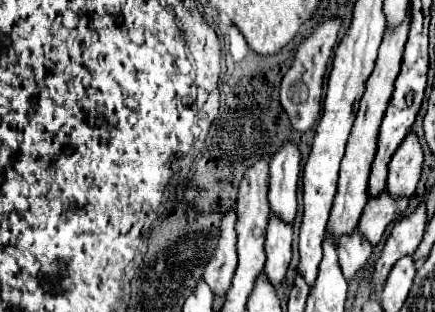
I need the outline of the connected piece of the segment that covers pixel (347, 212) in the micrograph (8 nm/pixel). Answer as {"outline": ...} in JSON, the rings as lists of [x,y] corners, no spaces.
{"outline":[[[409,17],[397,29],[385,31],[383,43],[379,47],[379,57],[377,57],[375,69],[373,69],[371,77],[367,79],[367,89],[365,89],[365,95],[361,99],[361,107],[357,111],[357,119],[355,119],[355,125],[353,125],[349,141],[347,141],[345,157],[341,161],[337,195],[335,195],[333,209],[331,209],[329,221],[327,221],[327,235],[333,237],[335,245],[339,245],[339,239],[345,233],[353,233],[353,229],[357,227],[359,215],[361,215],[361,211],[363,211],[363,207],[367,203],[367,179],[369,179],[371,161],[373,161],[375,149],[377,149],[377,133],[379,133],[379,125],[383,121],[385,109],[387,109],[391,93],[393,93],[395,77],[399,75],[399,65],[401,65],[403,47],[405,47],[405,41],[407,41],[407,31],[409,31]]]}

